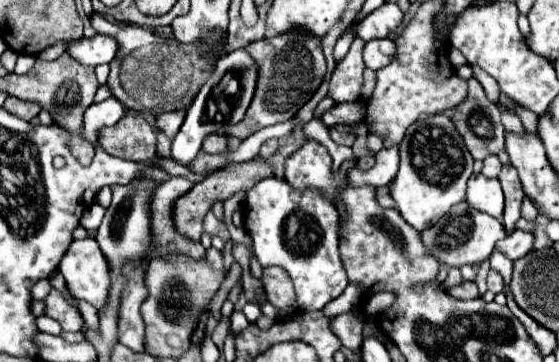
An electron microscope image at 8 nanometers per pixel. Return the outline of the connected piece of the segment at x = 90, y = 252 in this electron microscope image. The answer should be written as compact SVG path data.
M94 239L72 241L58 271L64 275L74 297L92 303L96 309L104 305L110 285L108 263Z

